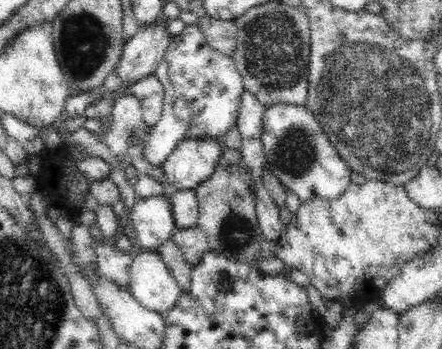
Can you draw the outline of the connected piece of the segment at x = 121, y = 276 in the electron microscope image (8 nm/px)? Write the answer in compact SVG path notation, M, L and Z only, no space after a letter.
M95 242L97 272L100 277L114 282L120 289L129 287L129 271L133 264L134 252L122 252L115 245Z

